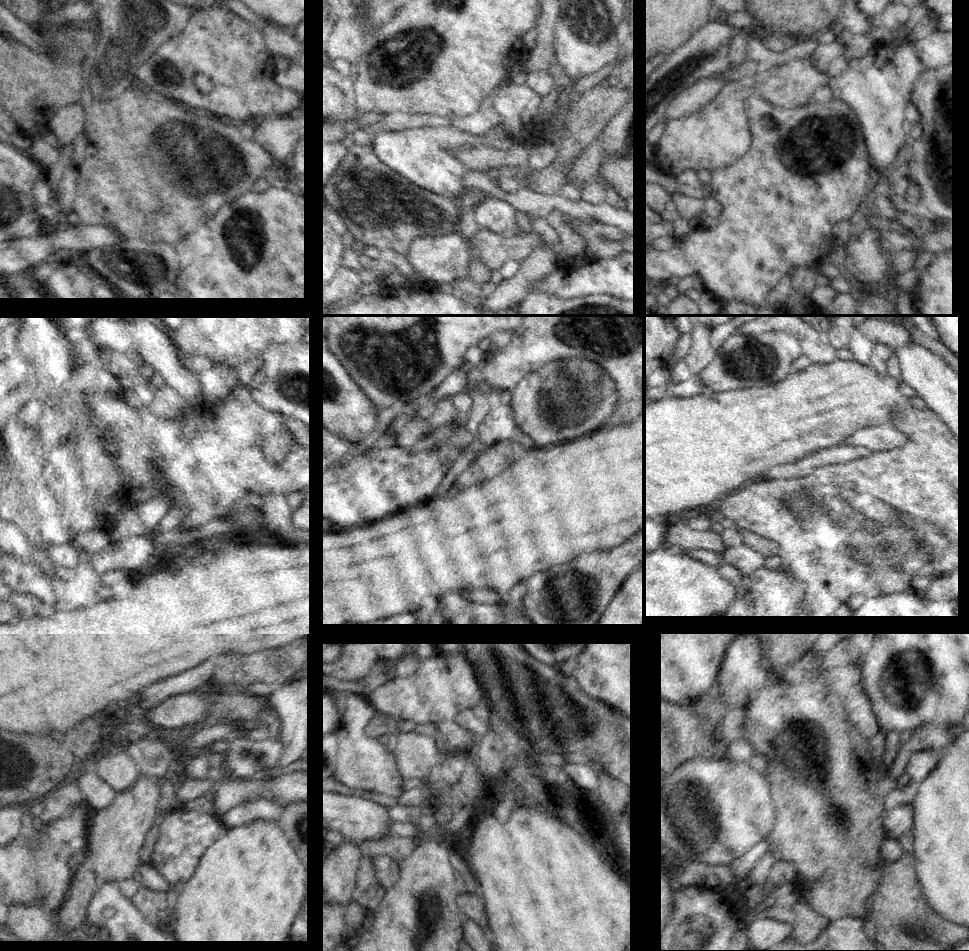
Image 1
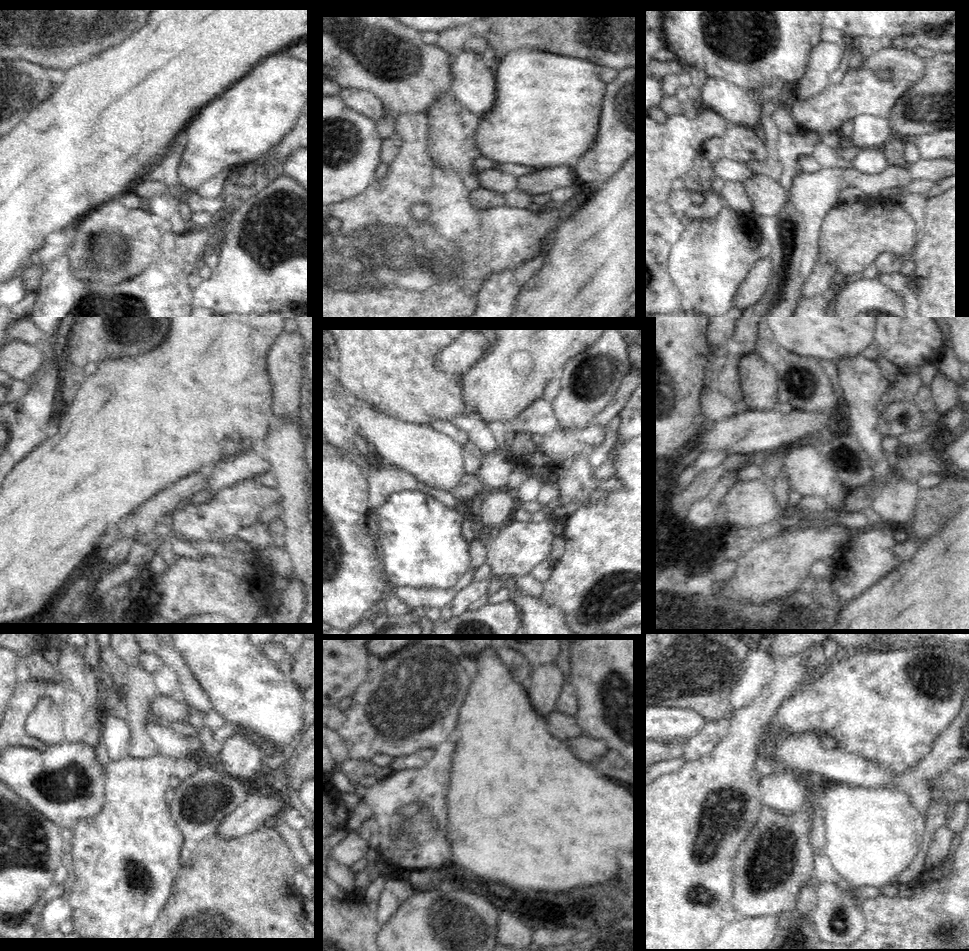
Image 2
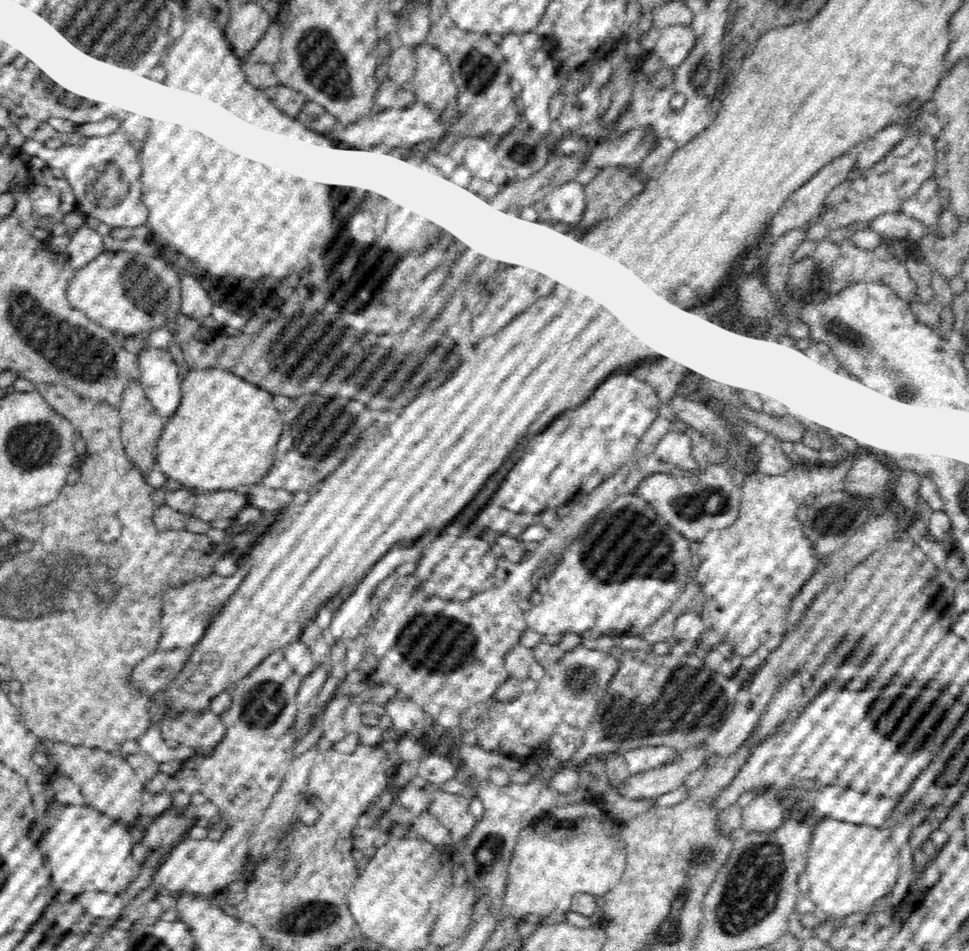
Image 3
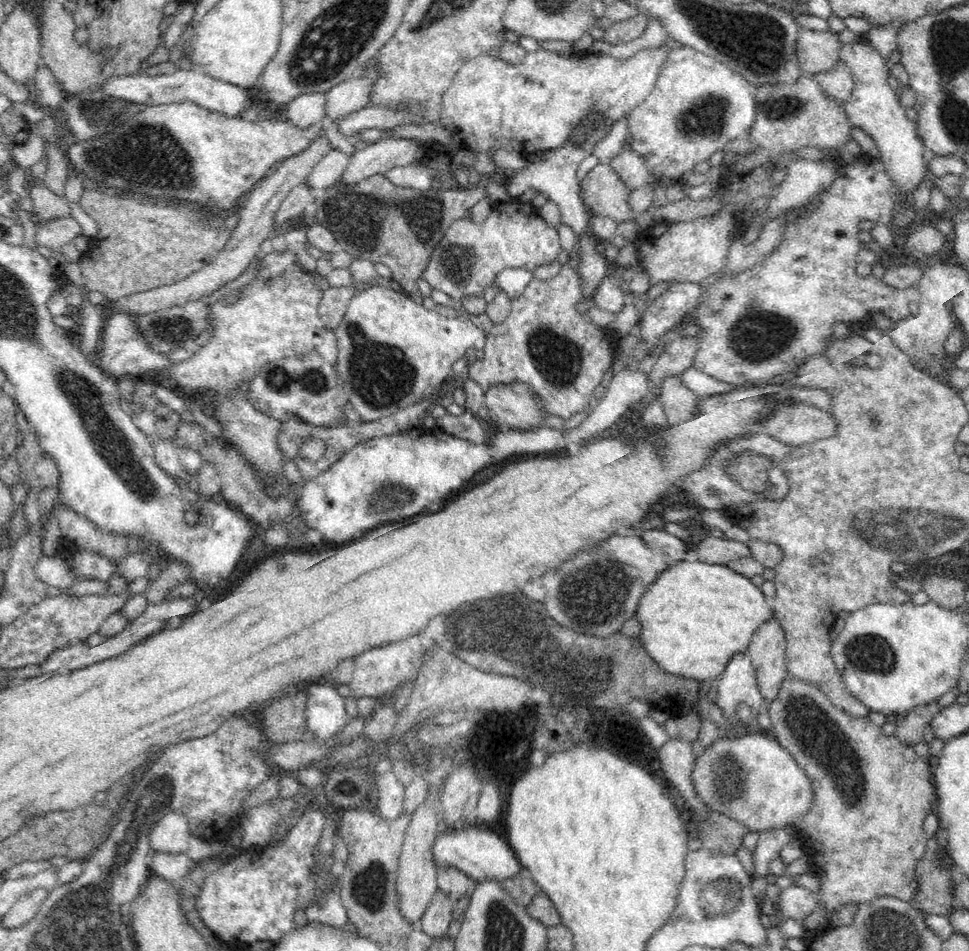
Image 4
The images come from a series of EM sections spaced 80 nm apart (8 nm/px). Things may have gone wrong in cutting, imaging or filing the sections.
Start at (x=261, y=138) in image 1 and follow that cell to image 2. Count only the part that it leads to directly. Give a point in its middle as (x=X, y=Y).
(x=678, y=870)

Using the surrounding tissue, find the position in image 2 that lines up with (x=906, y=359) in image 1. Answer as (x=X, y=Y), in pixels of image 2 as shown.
(x=458, y=462)

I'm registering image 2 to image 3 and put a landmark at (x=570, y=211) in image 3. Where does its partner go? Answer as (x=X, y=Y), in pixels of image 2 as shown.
(x=907, y=514)

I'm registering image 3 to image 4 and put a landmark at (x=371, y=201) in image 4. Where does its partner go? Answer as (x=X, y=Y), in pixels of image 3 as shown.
(x=680, y=714)

